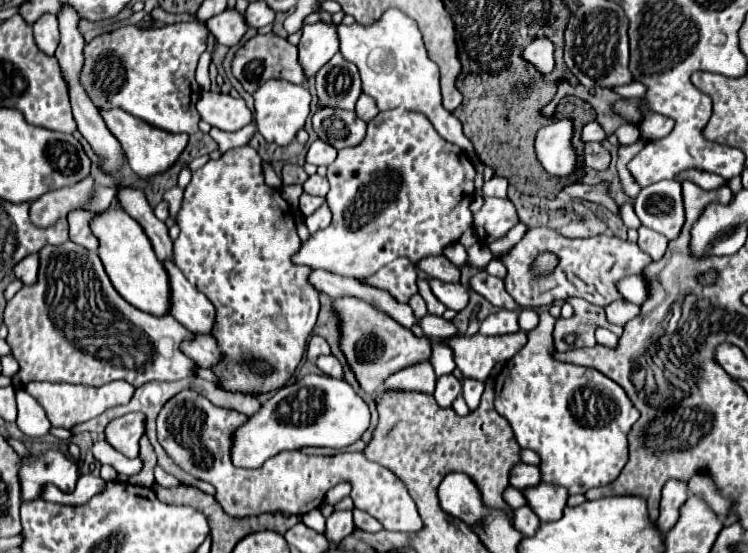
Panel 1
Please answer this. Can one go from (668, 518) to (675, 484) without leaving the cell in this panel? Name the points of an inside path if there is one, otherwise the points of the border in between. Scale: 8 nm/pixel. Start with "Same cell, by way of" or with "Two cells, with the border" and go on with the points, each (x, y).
Same cell, by way of (668, 507)

